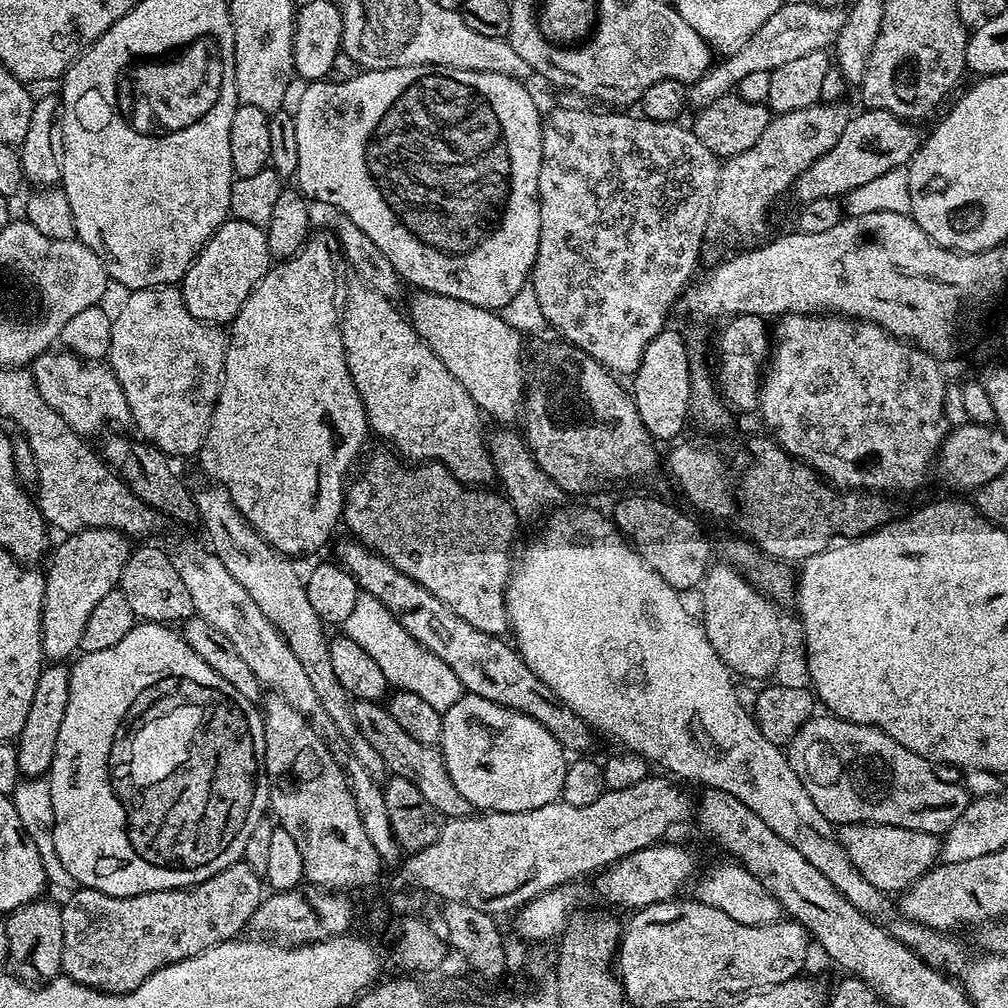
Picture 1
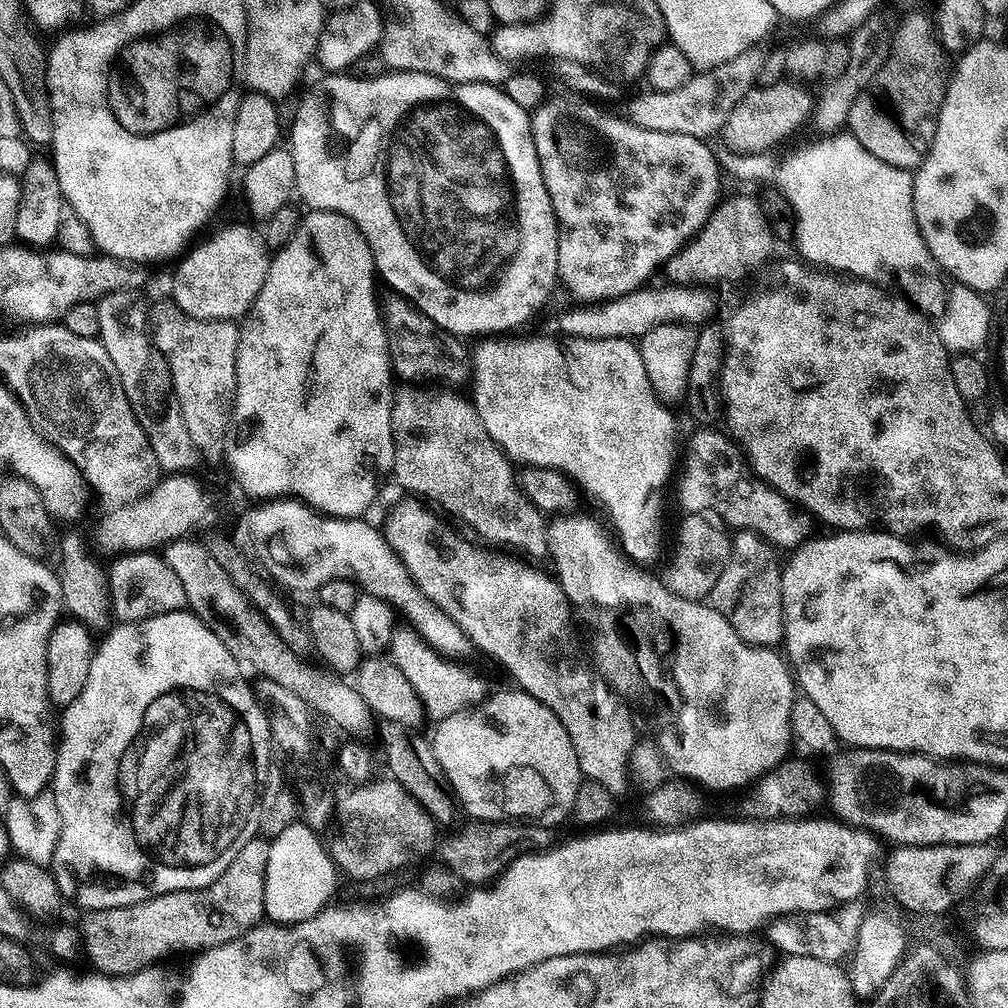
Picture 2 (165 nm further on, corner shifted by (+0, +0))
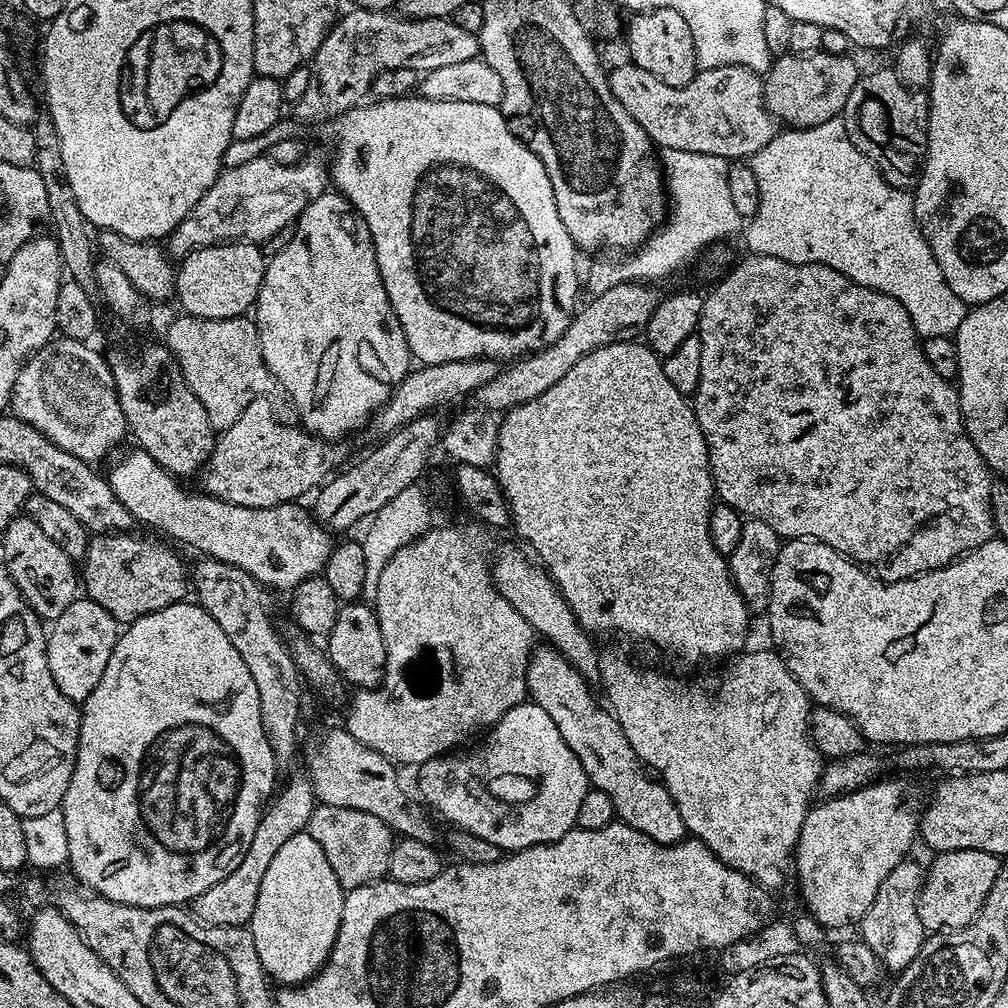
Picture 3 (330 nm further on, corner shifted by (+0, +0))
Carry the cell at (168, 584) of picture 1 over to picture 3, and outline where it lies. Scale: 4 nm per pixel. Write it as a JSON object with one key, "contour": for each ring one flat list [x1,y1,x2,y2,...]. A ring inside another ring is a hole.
{"contour":[[96,534,89,539,88,542,88,550,84,555,82,561,82,588,86,591,87,599,93,600,94,602,98,602,98,606,102,606,102,610,106,610,110,615,112,615,116,621,118,621,121,625,127,626,129,624,134,623,138,618,142,618,146,614,154,614,158,610,166,610,166,606,174,606,175,604,181,603,185,599,184,596,189,594,190,592,190,572,187,568,184,569,184,564,180,561,180,556,176,552,171,552,170,549,167,548,169,545,167,543,164,544,155,544,152,540,139,540,138,537,132,536,133,534]]}

